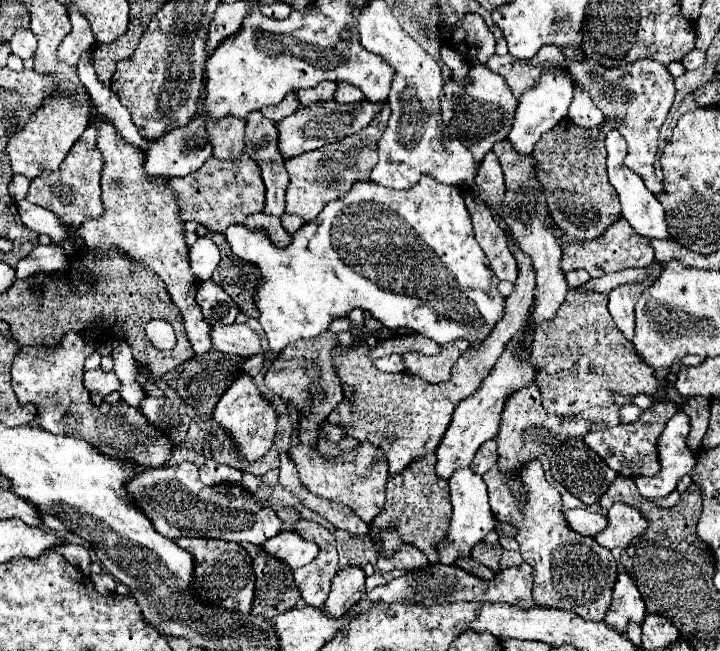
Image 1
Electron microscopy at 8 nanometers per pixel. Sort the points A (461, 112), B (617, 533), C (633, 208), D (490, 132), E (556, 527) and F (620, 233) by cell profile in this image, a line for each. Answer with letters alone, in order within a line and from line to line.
A D
B
C
E
F

